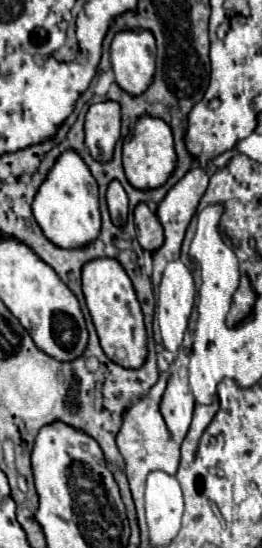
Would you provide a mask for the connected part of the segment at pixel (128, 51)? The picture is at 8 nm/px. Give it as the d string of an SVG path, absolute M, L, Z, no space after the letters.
M122 31L110 47L110 61L120 89L142 95L154 79L156 41L150 31Z

